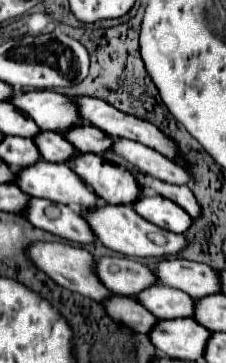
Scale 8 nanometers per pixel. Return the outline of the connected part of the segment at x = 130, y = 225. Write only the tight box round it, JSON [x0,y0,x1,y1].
[86,204,186,258]

